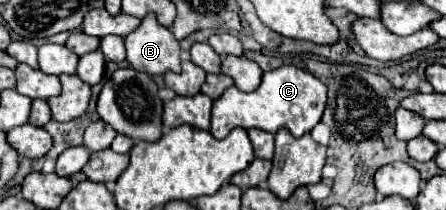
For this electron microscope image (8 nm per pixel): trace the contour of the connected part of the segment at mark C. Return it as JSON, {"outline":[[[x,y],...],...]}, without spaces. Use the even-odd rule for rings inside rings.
{"outline":[[[281,66],[277,70],[265,72],[261,86],[255,92],[241,92],[231,86],[223,92],[221,98],[213,102],[211,116],[211,134],[215,138],[225,138],[233,128],[261,128],[265,132],[277,132],[279,128],[287,128],[295,138],[311,132],[311,128],[321,120],[327,102],[325,84],[315,78],[309,70],[301,70],[297,66]]]}

